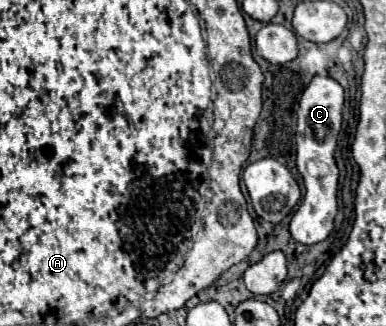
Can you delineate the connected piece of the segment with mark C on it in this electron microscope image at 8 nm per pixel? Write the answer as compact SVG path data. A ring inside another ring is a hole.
M315 76L305 88L299 112L297 112L297 170L303 176L305 198L297 208L289 230L291 236L301 244L323 242L331 230L337 214L337 186L339 186L339 168L333 158L337 148L337 136L341 130L341 112L343 112L343 88L331 76Z

